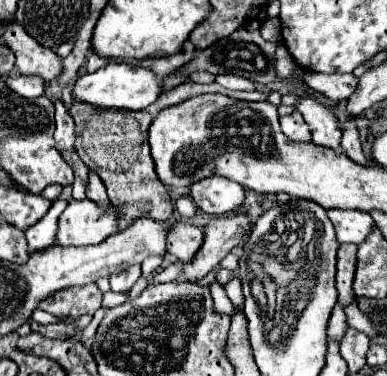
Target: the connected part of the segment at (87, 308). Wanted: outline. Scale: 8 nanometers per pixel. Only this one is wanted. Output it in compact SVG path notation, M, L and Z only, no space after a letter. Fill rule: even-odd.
M96 283L84 285L84 287L68 287L64 291L58 291L56 295L50 295L44 299L38 307L52 313L52 315L68 315L68 317L80 317L80 315L94 315L94 311L102 305L102 293L96 287Z

